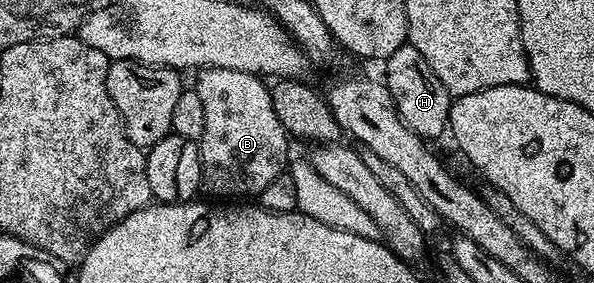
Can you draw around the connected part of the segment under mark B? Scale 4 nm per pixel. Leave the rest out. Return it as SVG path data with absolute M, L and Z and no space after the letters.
M222 67L202 68L196 75L198 79L192 82L192 88L204 103L204 132L198 142L202 157L202 190L210 193L209 197L214 200L246 200L249 194L251 197L264 192L264 188L287 169L292 145L290 135L280 124L280 116L276 116L276 108L272 108L270 86L259 75Z

